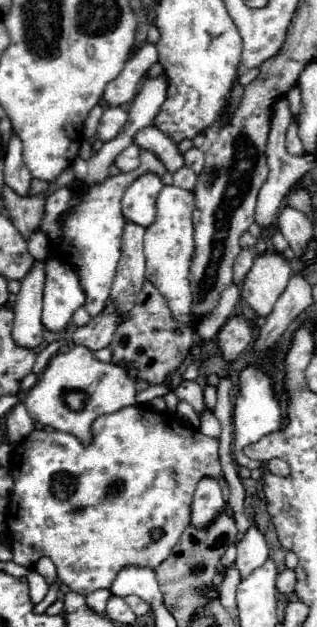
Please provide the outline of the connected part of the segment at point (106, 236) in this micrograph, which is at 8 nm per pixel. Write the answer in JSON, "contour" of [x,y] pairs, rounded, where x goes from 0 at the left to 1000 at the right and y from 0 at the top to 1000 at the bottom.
{"contour":[[[445,239],[445,262],[420,274],[375,274],[369,281],[338,281],[325,290],[293,293],[262,309],[243,309],[224,300],[186,300],[142,319],[142,341],[123,367],[148,373],[161,405],[211,418],[224,427],[243,427],[256,463],[274,475],[268,494],[281,498],[281,504],[306,504],[325,494],[363,443],[363,427],[382,408],[382,373],[394,360],[382,341],[388,306],[426,284],[438,284],[438,278],[470,274],[514,281],[521,265],[495,255],[495,249]]]}

